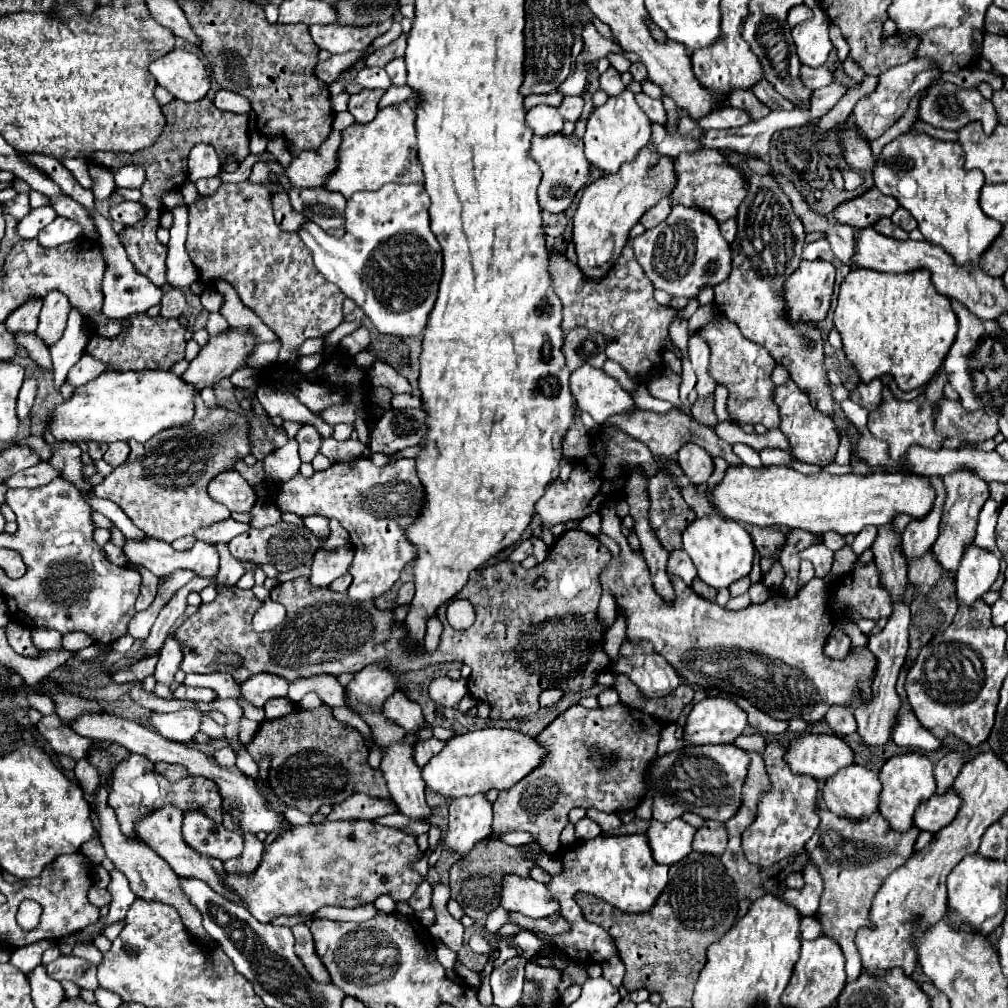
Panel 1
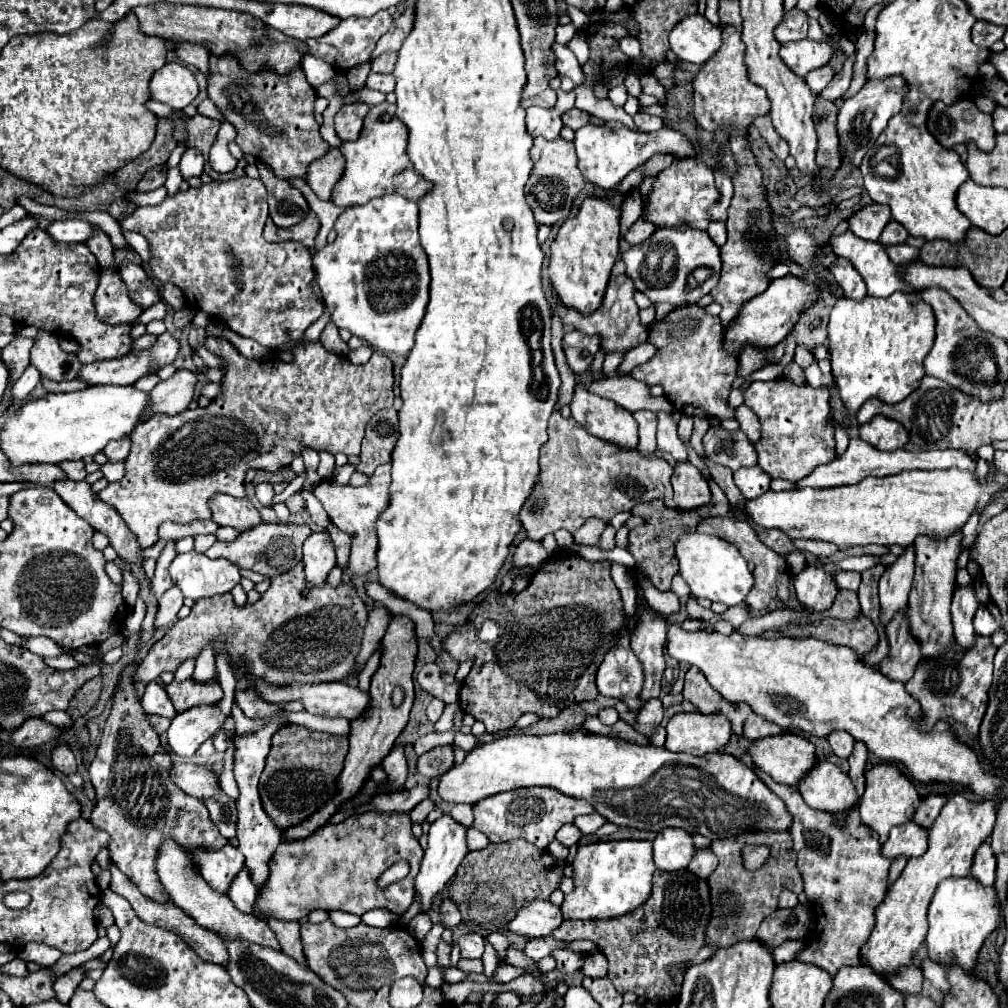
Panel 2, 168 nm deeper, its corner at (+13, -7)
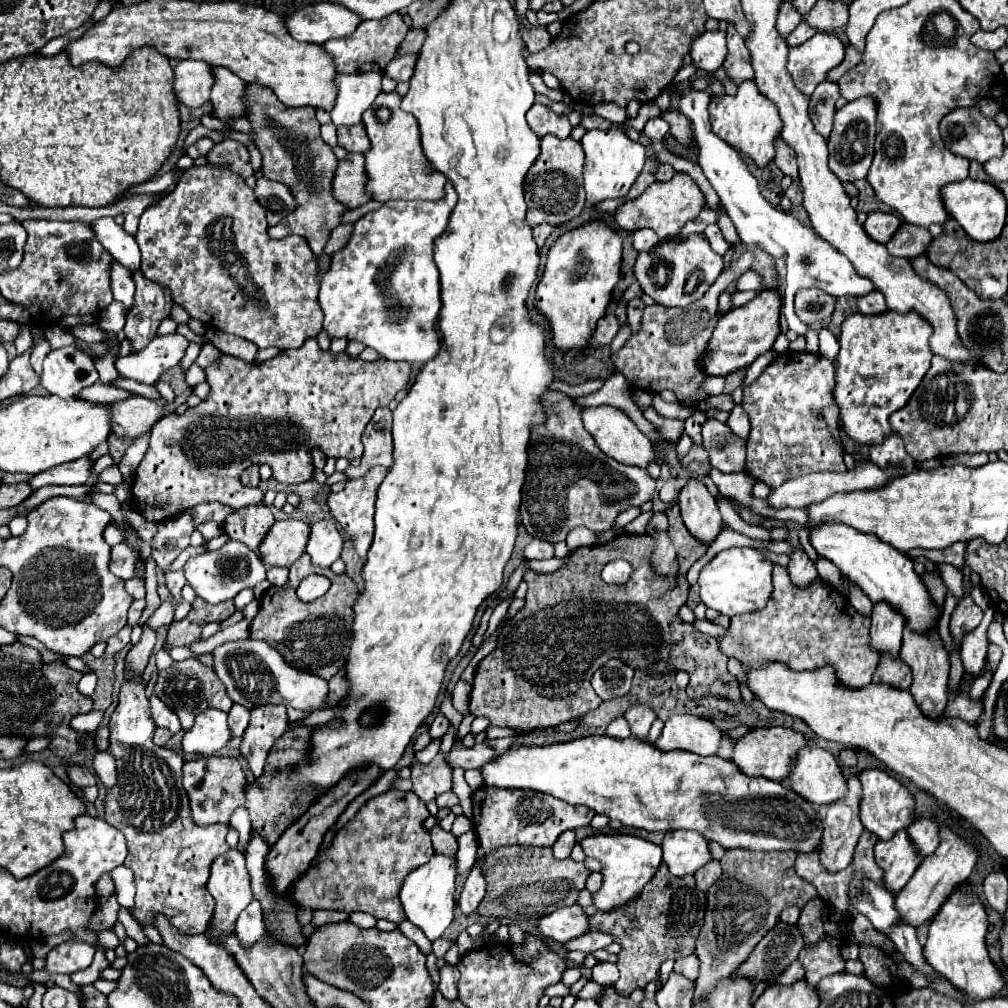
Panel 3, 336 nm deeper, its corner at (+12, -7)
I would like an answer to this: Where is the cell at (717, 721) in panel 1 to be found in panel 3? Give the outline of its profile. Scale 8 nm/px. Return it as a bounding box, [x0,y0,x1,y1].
[654,715,722,757]

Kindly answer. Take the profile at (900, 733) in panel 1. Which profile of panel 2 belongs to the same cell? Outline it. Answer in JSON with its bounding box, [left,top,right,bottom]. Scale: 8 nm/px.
[665,623,1005,797]

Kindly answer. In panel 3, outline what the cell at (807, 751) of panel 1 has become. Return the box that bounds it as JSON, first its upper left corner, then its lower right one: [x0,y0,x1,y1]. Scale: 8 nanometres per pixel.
[730,727,806,781]

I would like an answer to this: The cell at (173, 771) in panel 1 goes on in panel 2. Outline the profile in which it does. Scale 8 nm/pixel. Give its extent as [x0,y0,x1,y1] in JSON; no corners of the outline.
[169,763,217,799]

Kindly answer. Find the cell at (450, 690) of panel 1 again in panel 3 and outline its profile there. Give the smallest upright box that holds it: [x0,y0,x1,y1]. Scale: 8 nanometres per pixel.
[430,713,450,739]

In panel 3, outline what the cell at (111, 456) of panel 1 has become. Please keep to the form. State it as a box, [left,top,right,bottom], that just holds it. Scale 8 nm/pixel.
[110,395,166,439]

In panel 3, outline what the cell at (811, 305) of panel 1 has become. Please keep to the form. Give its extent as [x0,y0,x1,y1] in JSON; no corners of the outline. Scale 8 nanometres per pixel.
[702,291,780,377]

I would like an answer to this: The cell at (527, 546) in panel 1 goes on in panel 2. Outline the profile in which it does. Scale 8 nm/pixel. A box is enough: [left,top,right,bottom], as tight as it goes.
[513,539,549,567]

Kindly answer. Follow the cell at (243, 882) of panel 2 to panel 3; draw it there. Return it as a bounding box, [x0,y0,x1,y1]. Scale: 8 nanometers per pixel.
[236,901,266,949]

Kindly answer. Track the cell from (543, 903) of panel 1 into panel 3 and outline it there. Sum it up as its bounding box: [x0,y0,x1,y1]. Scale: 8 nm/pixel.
[538,905,590,943]

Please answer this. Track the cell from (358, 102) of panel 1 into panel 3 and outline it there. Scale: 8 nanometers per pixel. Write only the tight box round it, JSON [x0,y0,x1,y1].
[338,123,370,153]

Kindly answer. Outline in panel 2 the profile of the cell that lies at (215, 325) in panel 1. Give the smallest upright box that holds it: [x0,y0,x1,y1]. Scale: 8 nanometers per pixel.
[97,335,393,547]

